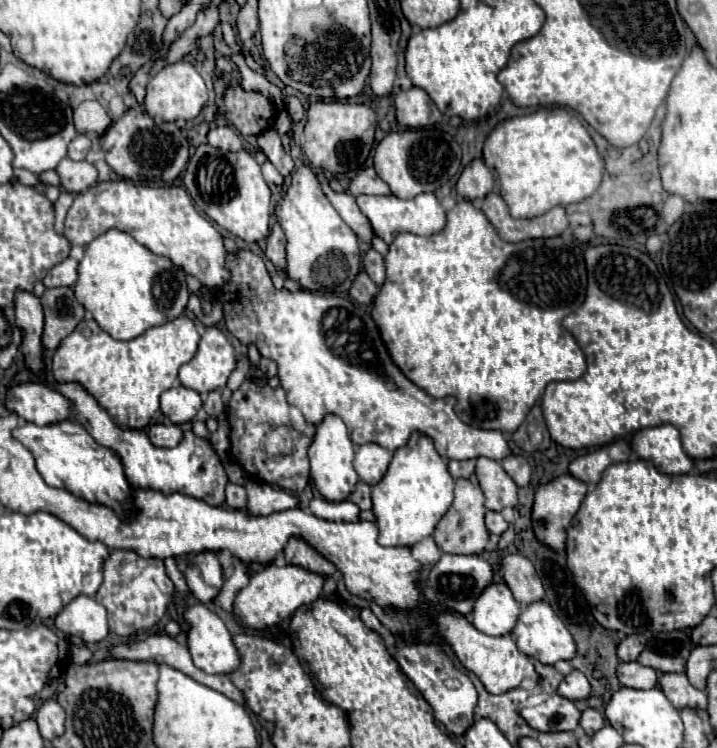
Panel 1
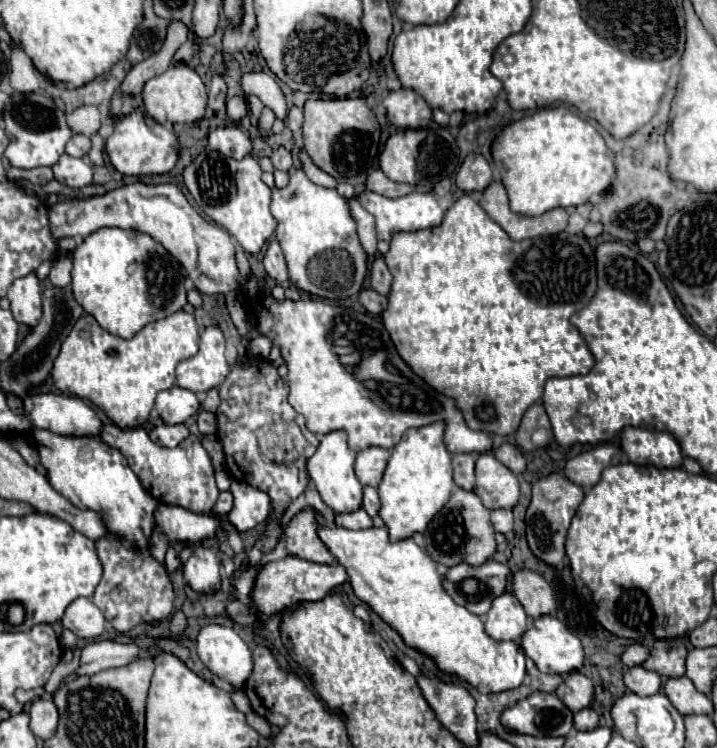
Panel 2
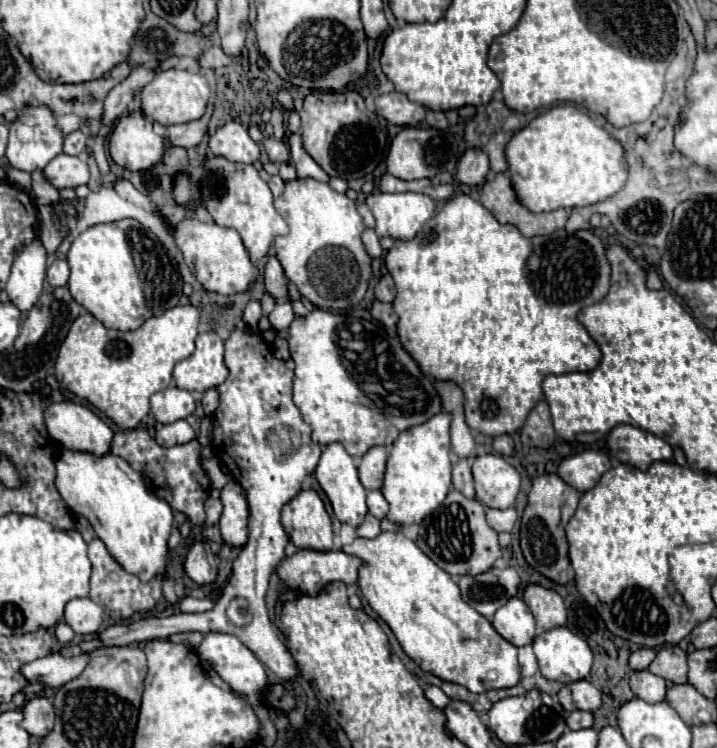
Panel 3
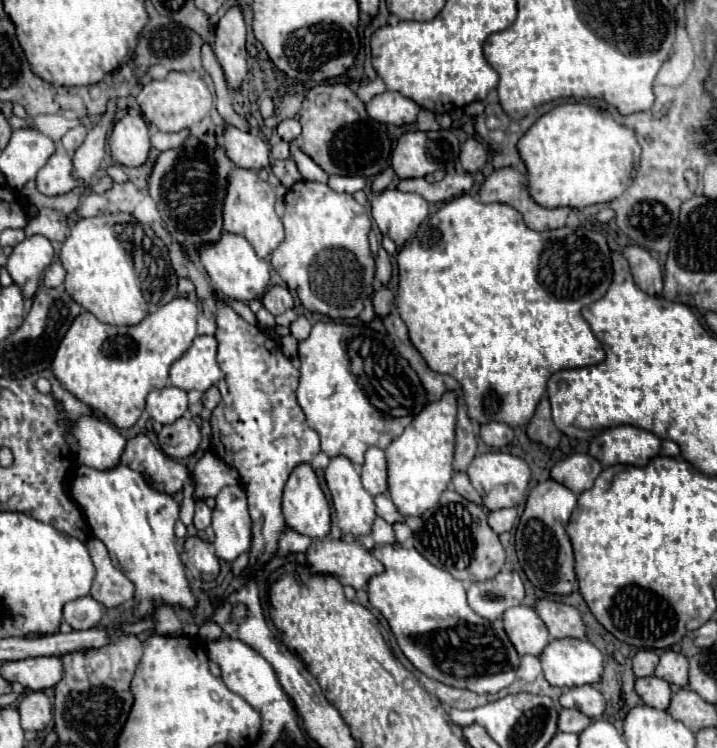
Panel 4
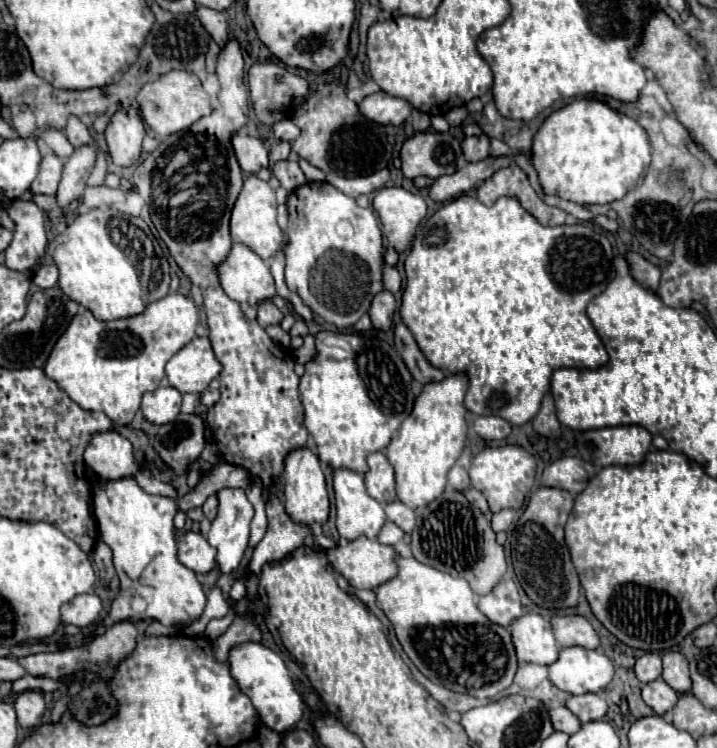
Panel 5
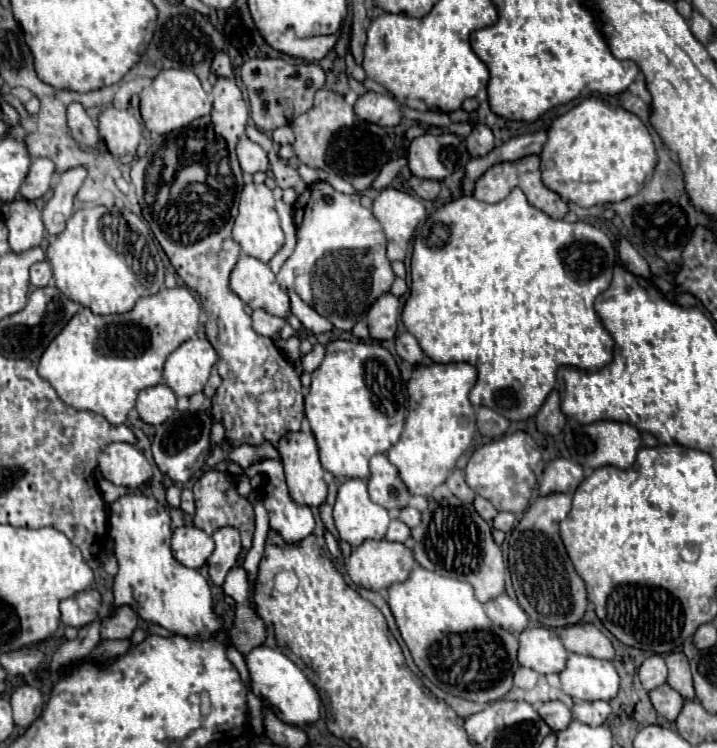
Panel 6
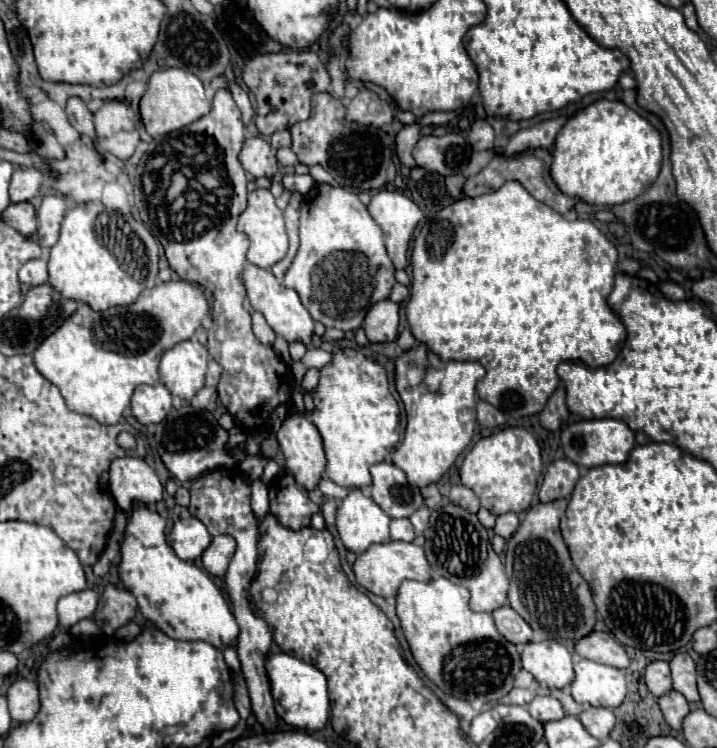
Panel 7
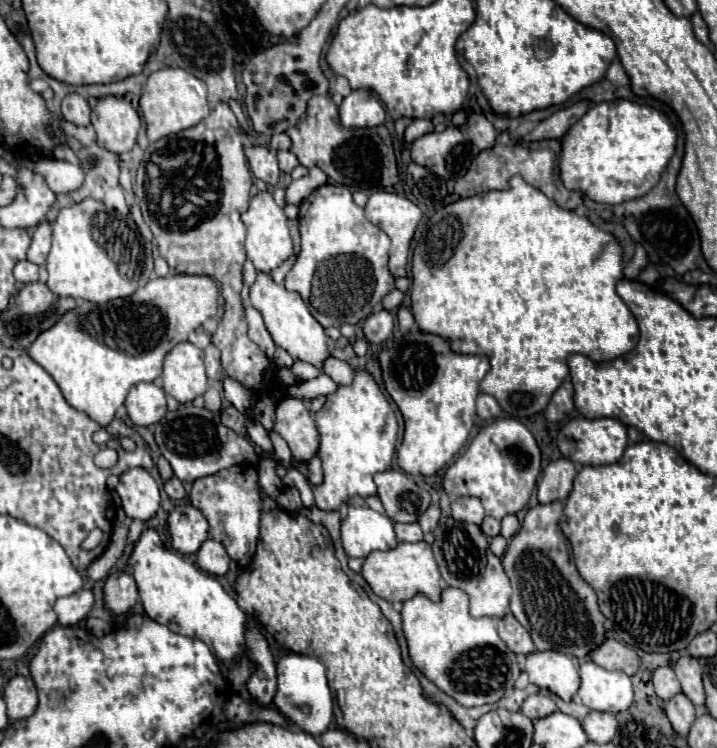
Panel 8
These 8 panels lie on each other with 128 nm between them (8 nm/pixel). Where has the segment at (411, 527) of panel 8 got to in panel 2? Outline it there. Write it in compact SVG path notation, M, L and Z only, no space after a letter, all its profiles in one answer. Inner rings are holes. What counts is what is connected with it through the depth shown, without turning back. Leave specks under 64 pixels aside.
M360 508L352 514L338 514L336 524L350 530L364 530L364 528L372 528L372 518L366 514L364 508Z

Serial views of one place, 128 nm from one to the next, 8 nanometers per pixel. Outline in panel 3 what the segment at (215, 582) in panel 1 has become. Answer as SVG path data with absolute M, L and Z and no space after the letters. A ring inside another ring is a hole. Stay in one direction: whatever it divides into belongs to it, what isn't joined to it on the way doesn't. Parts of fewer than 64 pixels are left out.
M194 542L188 548L184 570L196 584L212 584L216 580L218 564L208 542Z

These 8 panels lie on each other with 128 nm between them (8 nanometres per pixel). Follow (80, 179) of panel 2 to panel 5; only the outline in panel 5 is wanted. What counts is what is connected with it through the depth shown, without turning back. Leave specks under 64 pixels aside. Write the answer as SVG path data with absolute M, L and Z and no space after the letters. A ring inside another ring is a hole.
M44 156L40 162L40 172L30 186L32 194L48 194L54 196L58 182L60 182L60 172L62 172L62 162L58 156Z

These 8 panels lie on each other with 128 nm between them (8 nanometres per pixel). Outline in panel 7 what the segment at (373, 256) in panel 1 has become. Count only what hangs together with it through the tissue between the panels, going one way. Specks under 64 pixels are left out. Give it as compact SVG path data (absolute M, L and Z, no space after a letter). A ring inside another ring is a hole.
M382 300L368 310L364 320L364 330L370 342L392 342L398 332L398 304L392 300Z

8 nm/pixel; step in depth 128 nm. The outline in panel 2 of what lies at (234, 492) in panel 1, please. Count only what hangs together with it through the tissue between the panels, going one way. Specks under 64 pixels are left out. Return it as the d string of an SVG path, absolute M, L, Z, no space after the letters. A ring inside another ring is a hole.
M220 492L218 500L216 500L214 508L212 508L212 514L218 516L218 518L222 518L222 516L226 516L230 510L232 510L232 494L230 494L230 492Z

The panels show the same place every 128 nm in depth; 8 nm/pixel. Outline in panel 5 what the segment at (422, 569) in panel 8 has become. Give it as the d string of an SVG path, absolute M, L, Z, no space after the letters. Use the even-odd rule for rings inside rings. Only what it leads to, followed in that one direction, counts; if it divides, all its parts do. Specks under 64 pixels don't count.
M366 536L356 538L354 542L346 542L346 544L338 544L332 550L326 550L330 564L350 582L350 586L354 588L368 588L368 590L376 590L380 584L392 580L398 574L398 556L394 552L392 546L384 546L378 540L370 540Z

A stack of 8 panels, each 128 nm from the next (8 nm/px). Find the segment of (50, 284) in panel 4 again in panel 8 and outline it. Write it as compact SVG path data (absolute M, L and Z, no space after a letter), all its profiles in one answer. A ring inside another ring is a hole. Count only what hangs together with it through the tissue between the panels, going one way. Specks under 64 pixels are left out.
M22 260L14 266L14 278L22 284L30 284L30 282L36 282L38 280L38 266L28 262L28 260Z

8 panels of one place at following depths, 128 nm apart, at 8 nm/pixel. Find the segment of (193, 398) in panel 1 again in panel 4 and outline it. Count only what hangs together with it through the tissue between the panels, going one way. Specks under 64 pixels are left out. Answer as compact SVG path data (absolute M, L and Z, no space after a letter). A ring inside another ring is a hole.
M176 386L154 390L146 396L146 412L160 424L176 422L188 408L188 396Z

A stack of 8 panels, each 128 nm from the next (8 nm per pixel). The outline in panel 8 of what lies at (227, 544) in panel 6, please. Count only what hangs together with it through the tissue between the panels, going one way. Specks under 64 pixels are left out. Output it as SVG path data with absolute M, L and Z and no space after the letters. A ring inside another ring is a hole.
M206 540L196 554L196 564L214 576L224 576L230 566L230 556L224 552L220 542Z

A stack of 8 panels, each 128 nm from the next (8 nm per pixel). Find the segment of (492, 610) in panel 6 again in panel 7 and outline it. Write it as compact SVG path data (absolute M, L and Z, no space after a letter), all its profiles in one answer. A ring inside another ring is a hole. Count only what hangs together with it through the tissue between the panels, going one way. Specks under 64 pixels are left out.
M502 606L496 612L492 612L494 620L496 620L496 628L498 632L512 644L520 646L520 644L528 644L532 642L532 628L528 628L526 620L514 612L510 606Z

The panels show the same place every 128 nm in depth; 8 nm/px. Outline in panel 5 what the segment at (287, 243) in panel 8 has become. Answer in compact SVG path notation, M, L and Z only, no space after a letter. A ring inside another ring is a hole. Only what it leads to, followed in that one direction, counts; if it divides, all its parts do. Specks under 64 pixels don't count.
M254 174L244 178L244 188L234 204L234 210L232 210L230 232L232 232L232 242L248 246L262 260L270 260L278 252L284 238L282 238L280 226L276 224L276 196L268 182L260 180Z

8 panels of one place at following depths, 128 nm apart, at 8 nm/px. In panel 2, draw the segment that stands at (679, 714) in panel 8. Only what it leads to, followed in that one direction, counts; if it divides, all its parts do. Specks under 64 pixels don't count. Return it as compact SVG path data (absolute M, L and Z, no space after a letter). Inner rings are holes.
M642 666L636 668L626 668L624 672L624 684L630 692L638 694L638 696L652 696L660 692L660 676L652 670L646 670Z

